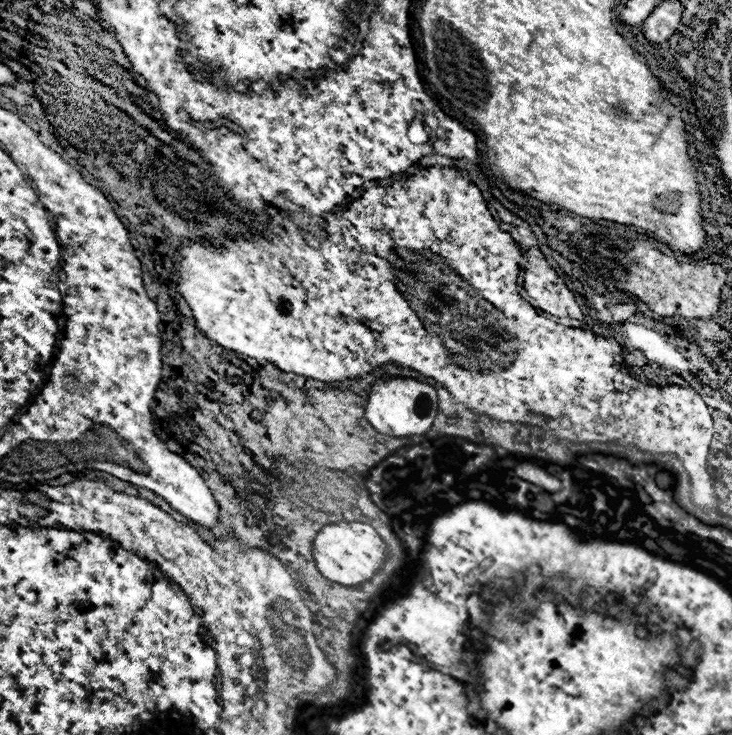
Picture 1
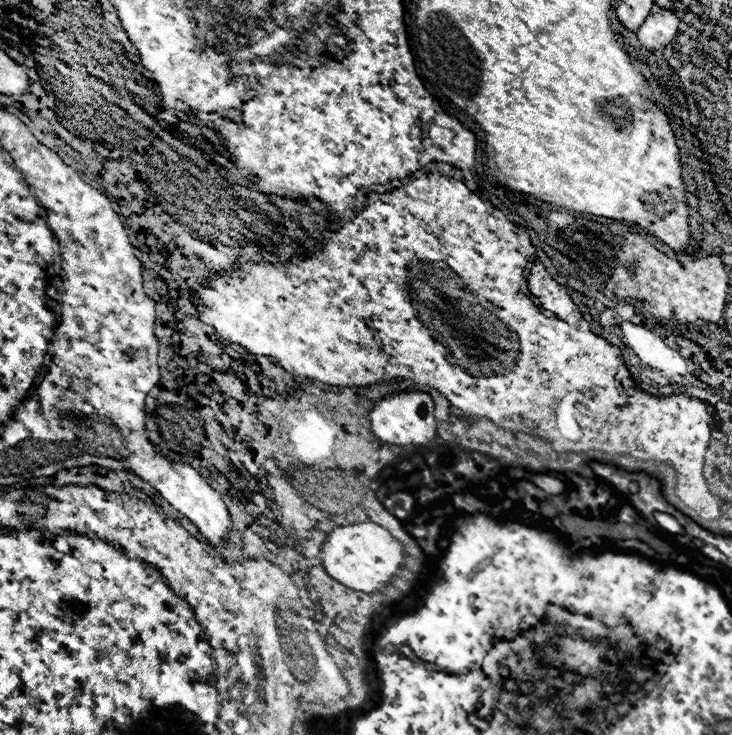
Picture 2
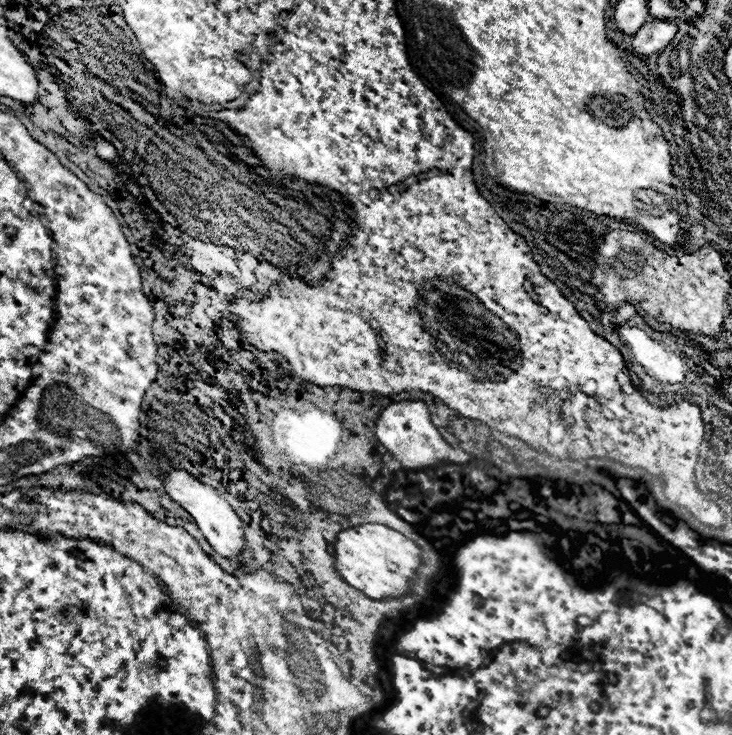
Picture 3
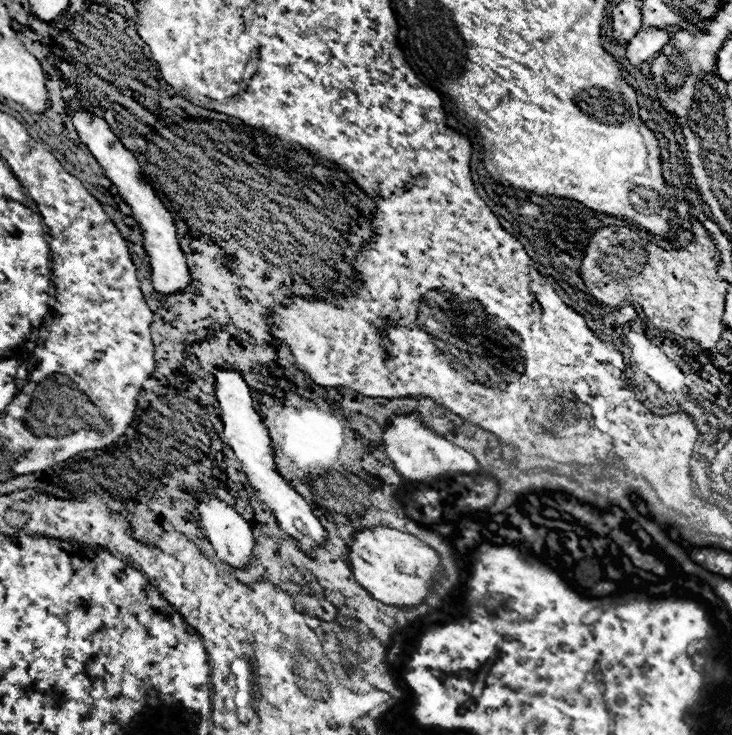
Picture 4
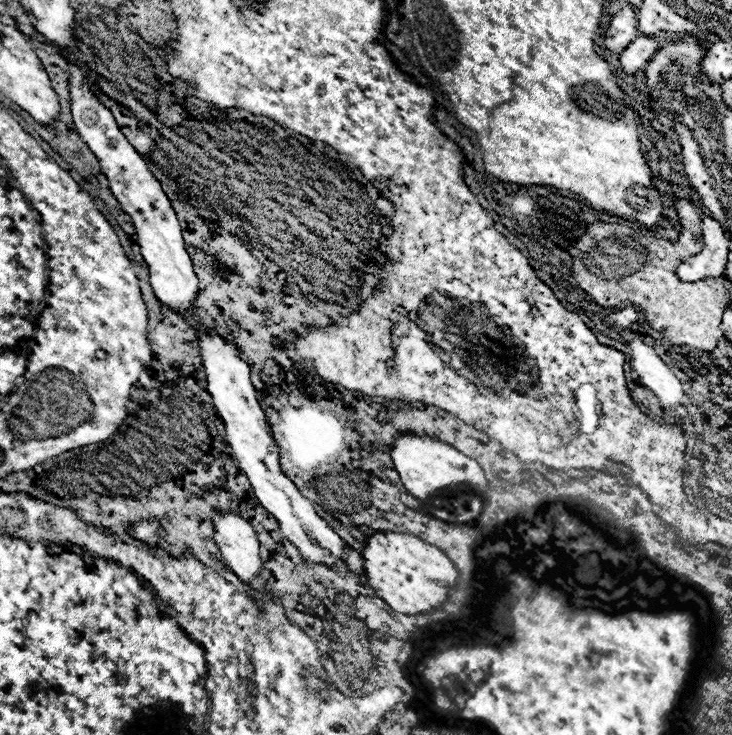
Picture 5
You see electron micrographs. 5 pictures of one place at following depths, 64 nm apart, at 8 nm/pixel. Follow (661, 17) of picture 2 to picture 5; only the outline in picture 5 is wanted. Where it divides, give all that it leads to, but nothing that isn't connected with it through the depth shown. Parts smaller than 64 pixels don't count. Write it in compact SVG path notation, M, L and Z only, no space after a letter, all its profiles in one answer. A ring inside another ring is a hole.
M638 36L622 54L620 54L620 68L624 74L636 74L644 68L644 64L658 52L658 40Z

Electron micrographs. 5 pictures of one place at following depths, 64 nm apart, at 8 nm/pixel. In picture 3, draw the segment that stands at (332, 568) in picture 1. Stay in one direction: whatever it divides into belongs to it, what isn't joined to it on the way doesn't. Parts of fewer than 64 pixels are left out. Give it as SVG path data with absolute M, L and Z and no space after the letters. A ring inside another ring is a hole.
M364 524L354 526L338 534L336 542L336 566L344 580L354 588L362 590L374 600L402 598L410 594L410 580L416 576L422 564L422 550L416 542L404 534L382 526L382 524Z

